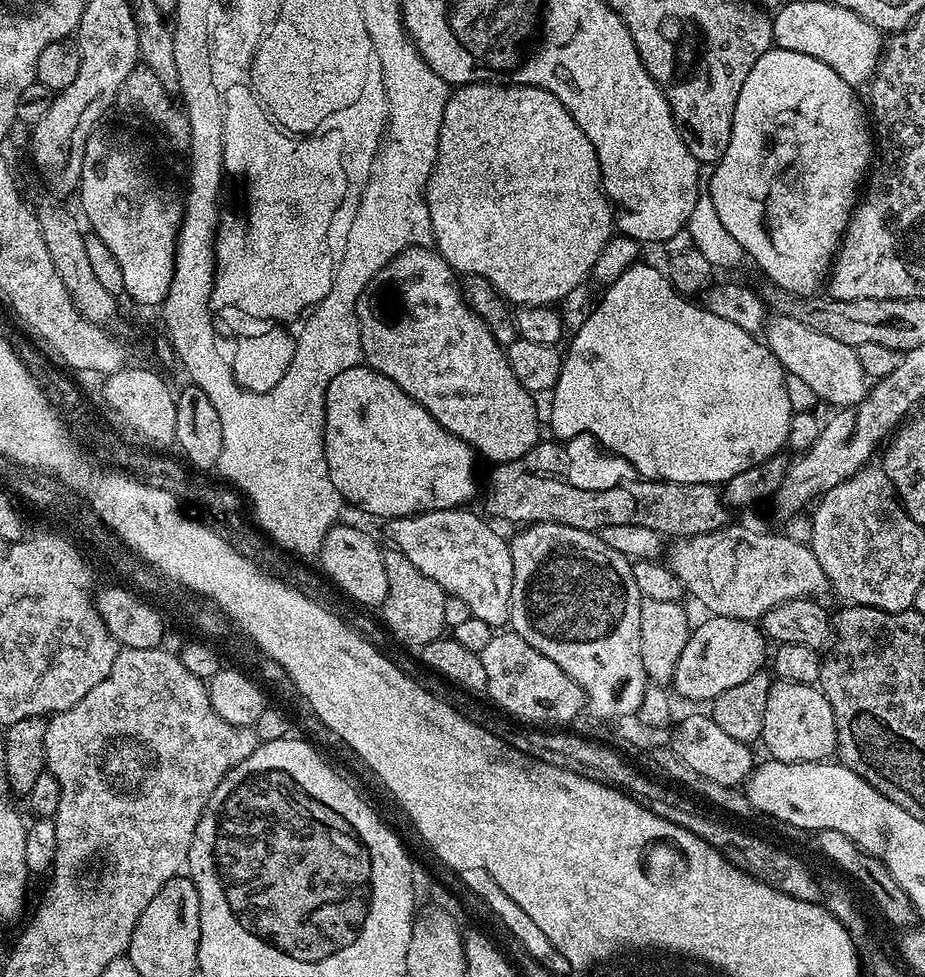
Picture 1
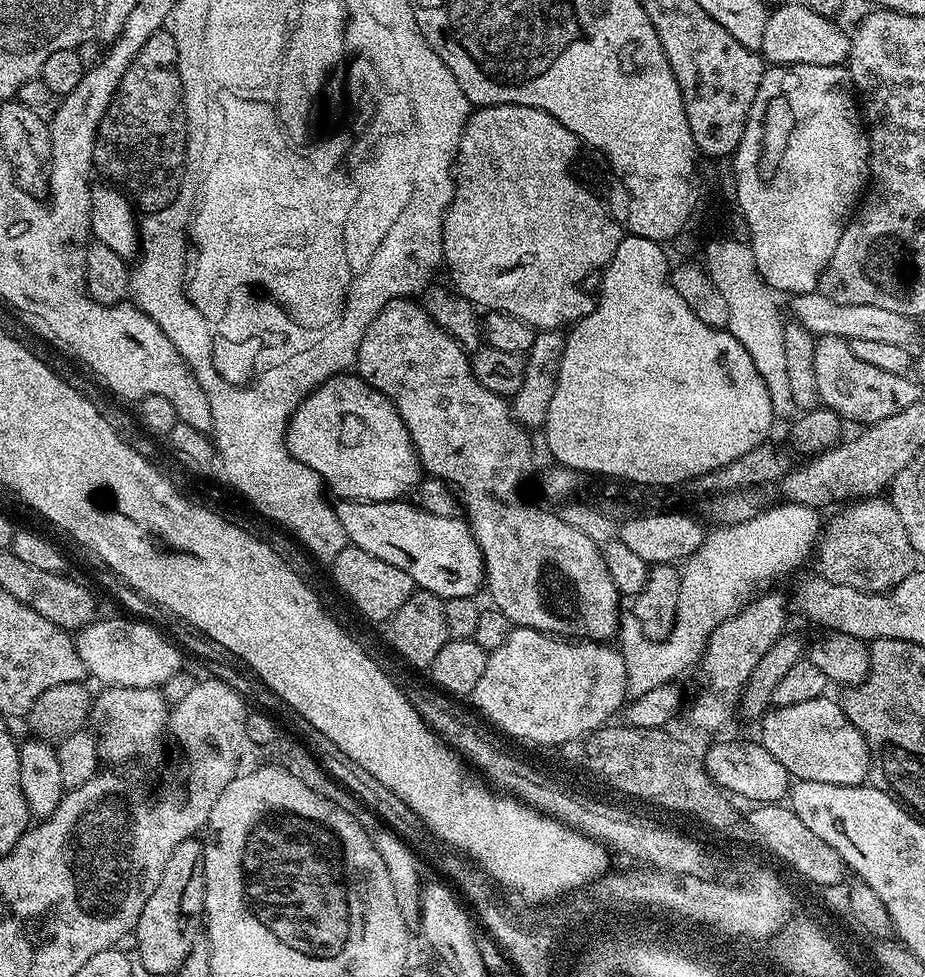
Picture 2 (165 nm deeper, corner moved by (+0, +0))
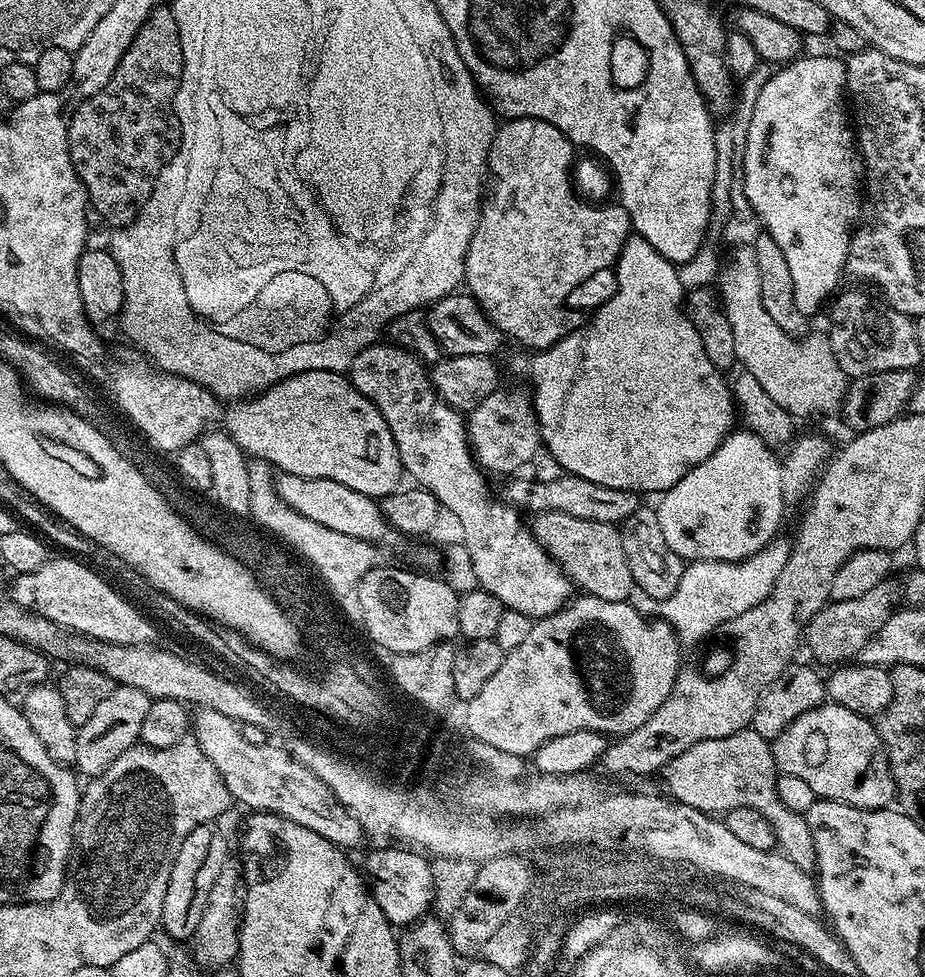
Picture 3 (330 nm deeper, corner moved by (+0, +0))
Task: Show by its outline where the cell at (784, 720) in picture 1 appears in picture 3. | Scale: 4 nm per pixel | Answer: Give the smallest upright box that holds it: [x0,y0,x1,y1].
[771,702,897,808]

